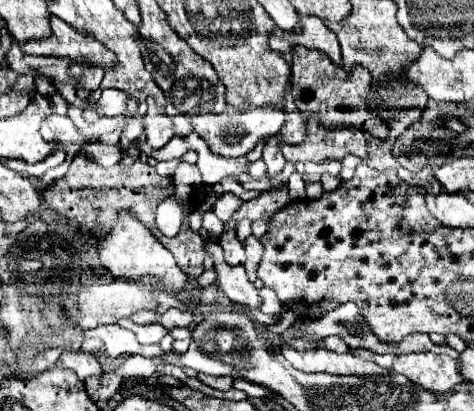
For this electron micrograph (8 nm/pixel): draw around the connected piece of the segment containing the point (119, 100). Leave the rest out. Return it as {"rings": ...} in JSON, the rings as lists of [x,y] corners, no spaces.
{"rings":[[[103,88],[103,94],[99,102],[95,104],[95,112],[101,116],[117,116],[127,110],[127,94],[123,94],[117,88]]]}

